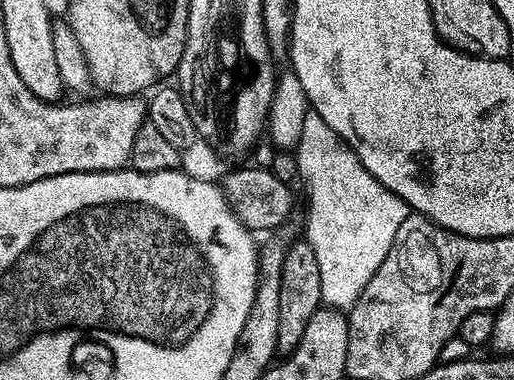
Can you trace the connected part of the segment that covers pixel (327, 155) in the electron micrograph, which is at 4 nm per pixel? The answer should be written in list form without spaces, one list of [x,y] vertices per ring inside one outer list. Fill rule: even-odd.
[[[314,111],[305,115],[300,141],[294,147],[300,182],[307,184],[307,233],[305,240],[317,255],[321,270],[323,305],[350,310],[357,303],[365,283],[377,275],[377,267],[393,247],[397,227],[409,216],[407,204],[389,191],[361,163],[359,156]]]

